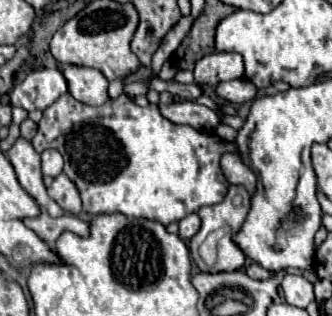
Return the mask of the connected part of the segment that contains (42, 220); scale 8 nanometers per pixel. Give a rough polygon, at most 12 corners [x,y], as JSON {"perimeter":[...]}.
{"perimeter":[[46,209],[38,217],[24,219],[48,245],[62,231],[88,235],[88,223],[74,215],[50,217]]}

